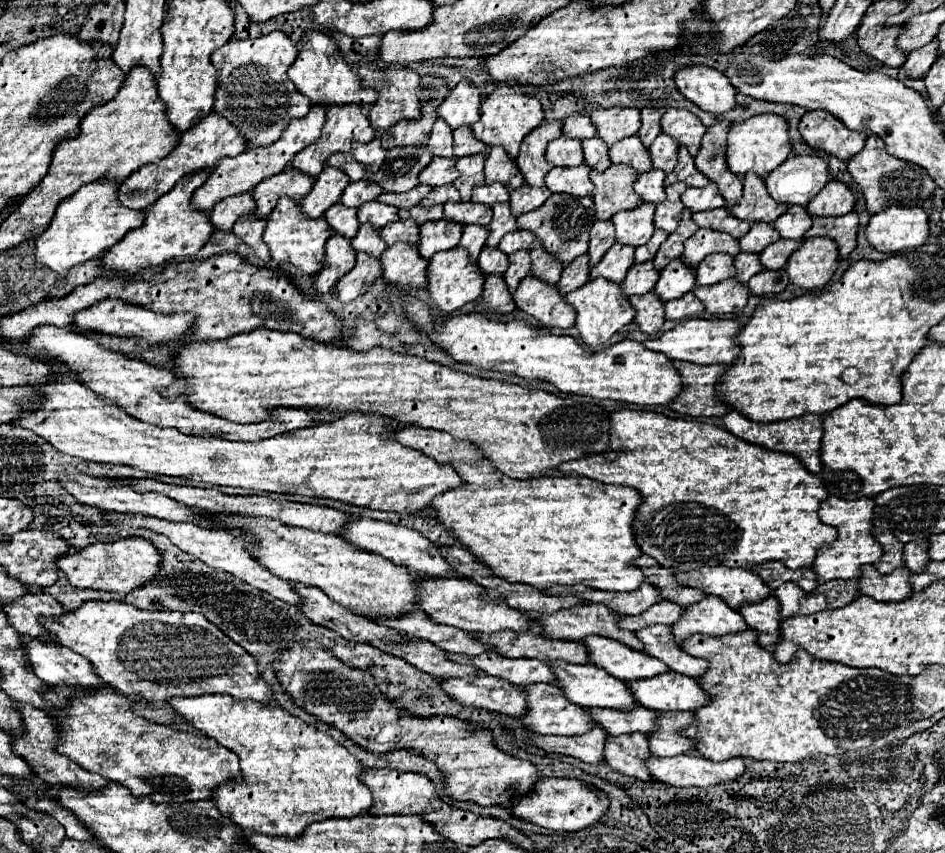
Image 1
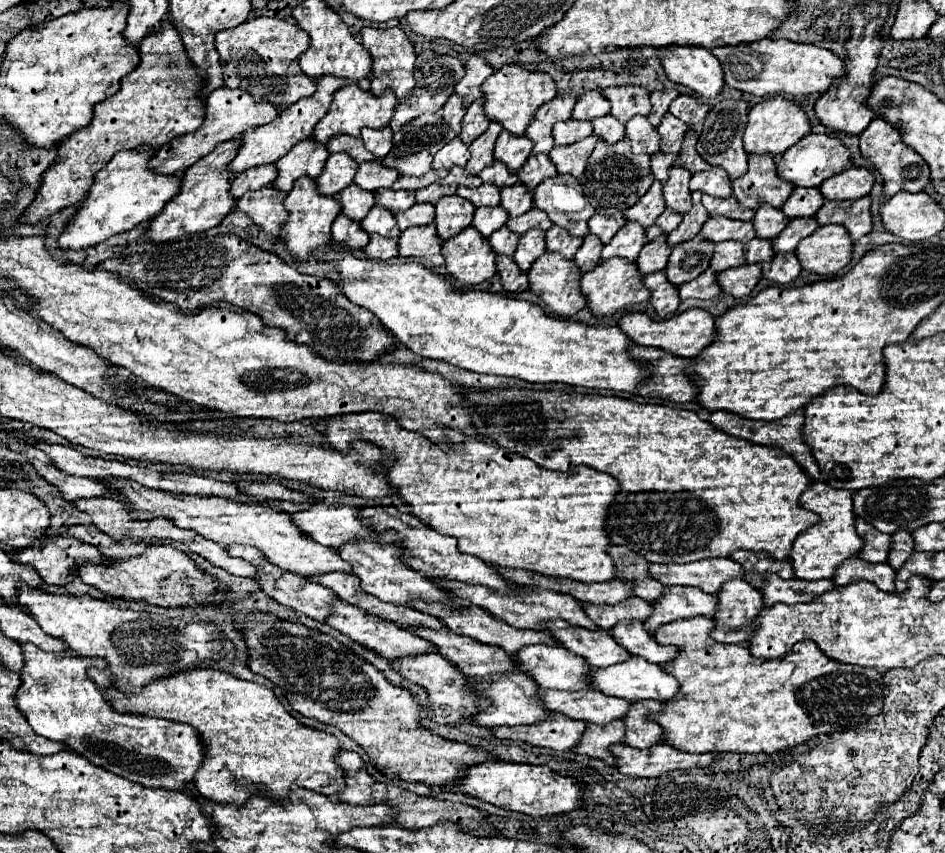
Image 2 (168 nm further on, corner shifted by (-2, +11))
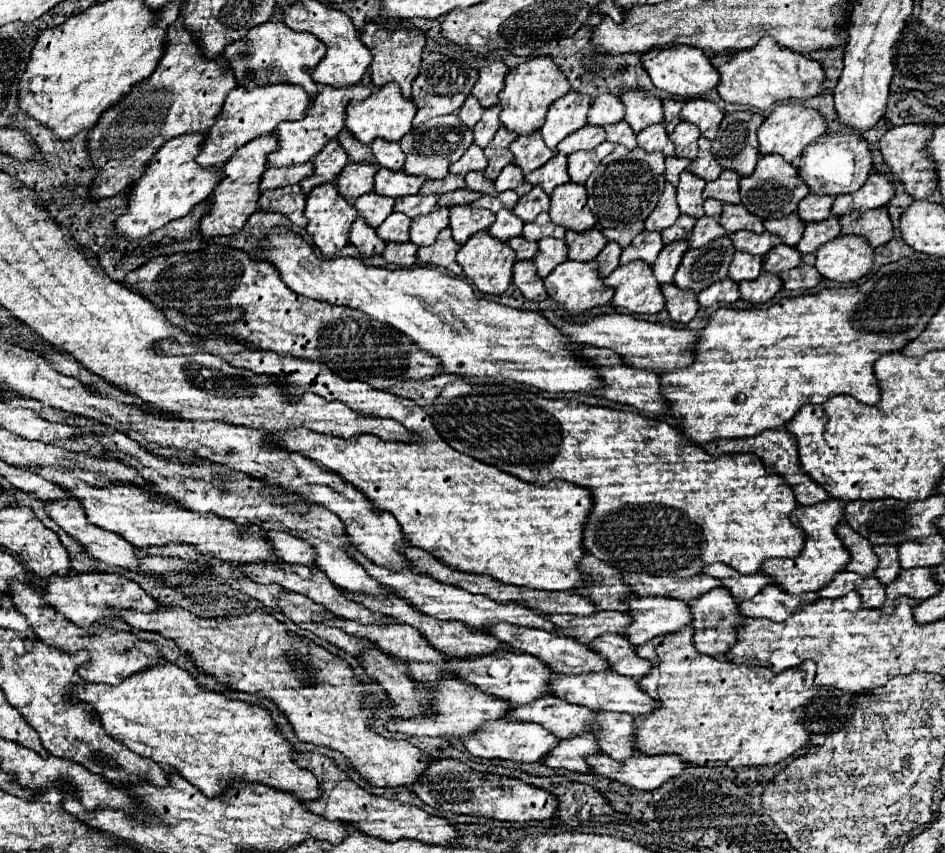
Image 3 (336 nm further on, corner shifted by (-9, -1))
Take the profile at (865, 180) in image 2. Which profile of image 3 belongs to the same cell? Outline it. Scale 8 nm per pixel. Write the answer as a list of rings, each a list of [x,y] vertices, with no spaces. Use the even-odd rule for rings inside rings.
[[[874,173],[868,177],[864,189],[858,189],[854,195],[836,197],[834,201],[834,215],[846,215],[850,211],[870,211],[884,207],[894,197],[894,181],[886,175]]]

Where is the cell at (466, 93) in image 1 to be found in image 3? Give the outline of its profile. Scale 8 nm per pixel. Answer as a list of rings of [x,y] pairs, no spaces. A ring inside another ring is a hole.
[[[492,63],[480,69],[480,77],[476,81],[476,85],[472,87],[472,95],[482,103],[484,109],[494,107],[498,103],[498,93],[504,87],[504,77],[508,73],[508,65],[506,63]]]

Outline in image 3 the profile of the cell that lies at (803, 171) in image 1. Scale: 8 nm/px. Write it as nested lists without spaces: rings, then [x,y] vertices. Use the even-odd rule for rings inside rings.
[[[850,131],[824,133],[812,145],[808,145],[808,149],[804,149],[796,165],[800,171],[800,179],[810,187],[814,195],[836,197],[842,193],[854,193],[866,183],[872,171],[872,153],[868,141],[858,133]]]

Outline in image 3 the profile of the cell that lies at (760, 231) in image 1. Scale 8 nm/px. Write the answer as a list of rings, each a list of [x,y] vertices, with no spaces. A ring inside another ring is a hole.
[[[792,213],[792,215],[780,217],[780,219],[766,219],[764,227],[766,227],[766,231],[772,231],[772,233],[780,235],[786,245],[794,247],[802,239],[806,223],[798,217],[798,213]]]

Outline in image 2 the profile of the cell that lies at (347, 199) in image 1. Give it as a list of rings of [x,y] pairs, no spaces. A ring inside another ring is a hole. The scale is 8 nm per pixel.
[[[369,161],[369,163],[359,165],[353,183],[365,191],[377,191],[381,187],[391,187],[397,177],[399,177],[397,171],[385,169],[381,163]]]

